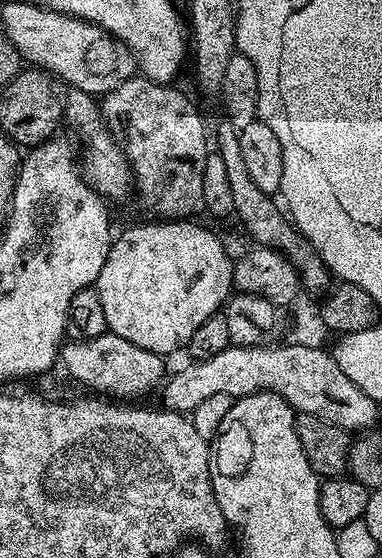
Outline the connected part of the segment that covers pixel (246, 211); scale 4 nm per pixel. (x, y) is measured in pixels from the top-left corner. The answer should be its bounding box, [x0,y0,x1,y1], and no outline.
[216,119,332,294]

